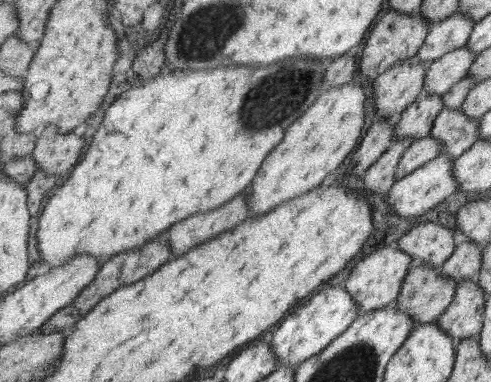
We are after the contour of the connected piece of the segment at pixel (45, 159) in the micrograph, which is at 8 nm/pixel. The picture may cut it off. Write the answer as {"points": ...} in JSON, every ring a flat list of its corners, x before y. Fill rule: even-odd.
{"points":[[51,125,38,134,32,156,39,165,39,172,51,179,75,167,84,147,86,139,83,136,62,133,57,125]]}

